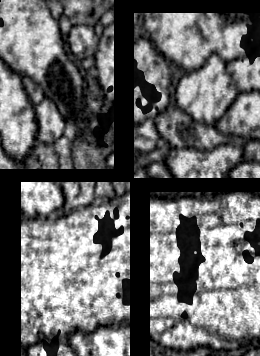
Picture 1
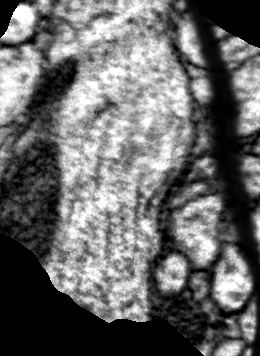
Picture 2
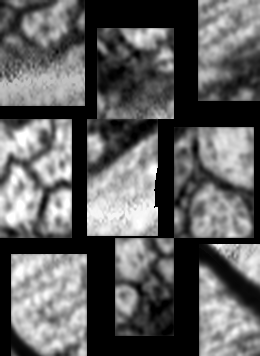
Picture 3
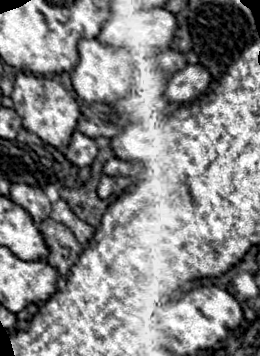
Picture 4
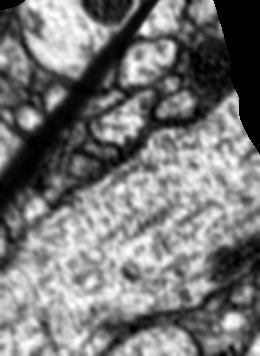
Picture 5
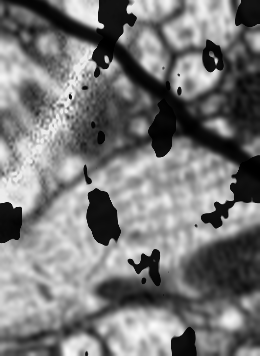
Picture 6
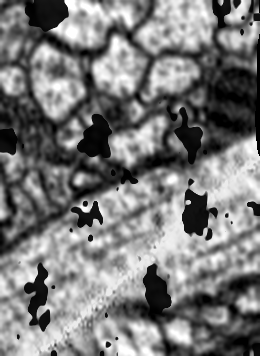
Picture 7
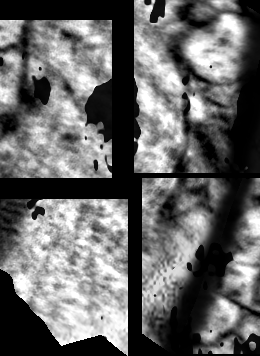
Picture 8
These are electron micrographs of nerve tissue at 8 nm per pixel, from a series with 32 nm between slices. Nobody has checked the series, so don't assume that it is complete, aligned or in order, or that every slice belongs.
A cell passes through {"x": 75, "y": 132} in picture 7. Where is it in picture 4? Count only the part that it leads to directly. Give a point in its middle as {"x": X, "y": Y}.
{"x": 83, "y": 151}

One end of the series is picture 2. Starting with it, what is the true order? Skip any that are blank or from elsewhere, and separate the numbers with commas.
2, 6, 8, 5, 3, 1, 4, 7

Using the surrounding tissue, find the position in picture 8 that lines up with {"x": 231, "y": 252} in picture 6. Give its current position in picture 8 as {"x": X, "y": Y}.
{"x": 15, "y": 209}

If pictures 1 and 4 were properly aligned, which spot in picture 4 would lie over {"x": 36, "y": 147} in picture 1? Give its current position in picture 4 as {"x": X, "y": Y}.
{"x": 39, "y": 231}

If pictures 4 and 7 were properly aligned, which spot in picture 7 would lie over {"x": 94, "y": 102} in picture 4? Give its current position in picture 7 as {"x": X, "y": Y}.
{"x": 104, "y": 94}

